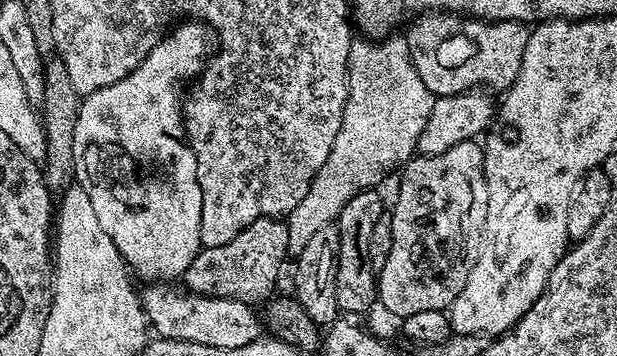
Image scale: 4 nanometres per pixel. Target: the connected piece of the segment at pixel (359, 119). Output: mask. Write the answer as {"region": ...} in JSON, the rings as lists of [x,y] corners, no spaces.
{"region":[[[392,34],[381,40],[354,38],[351,42],[348,79],[348,98],[344,106],[344,122],[340,122],[340,134],[336,134],[336,142],[332,142],[332,154],[328,154],[328,162],[320,166],[308,194],[300,201],[300,206],[285,217],[288,226],[289,255],[297,258],[308,246],[308,241],[324,226],[337,221],[340,210],[356,198],[356,194],[369,192],[379,187],[378,183],[389,172],[397,173],[418,152],[418,139],[424,126],[428,126],[428,116],[434,109],[435,97],[424,86],[420,74],[416,74],[416,66],[412,66],[412,58],[408,50],[405,35]]]}

